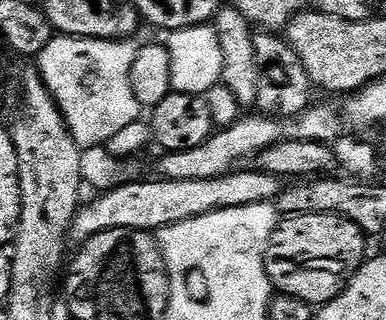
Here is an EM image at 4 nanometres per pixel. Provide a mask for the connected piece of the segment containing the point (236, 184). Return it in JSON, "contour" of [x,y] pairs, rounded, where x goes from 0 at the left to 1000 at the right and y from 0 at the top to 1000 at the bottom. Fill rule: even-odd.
{"contour":[[[619,528],[578,553],[516,566],[453,566],[396,553],[389,572],[355,572],[358,566],[316,572],[308,584],[254,606],[244,634],[223,631],[202,656],[184,713],[187,744],[218,753],[288,716],[404,728],[422,709],[495,691],[549,659],[707,634],[733,594],[731,563],[674,528],[635,531]]]}

